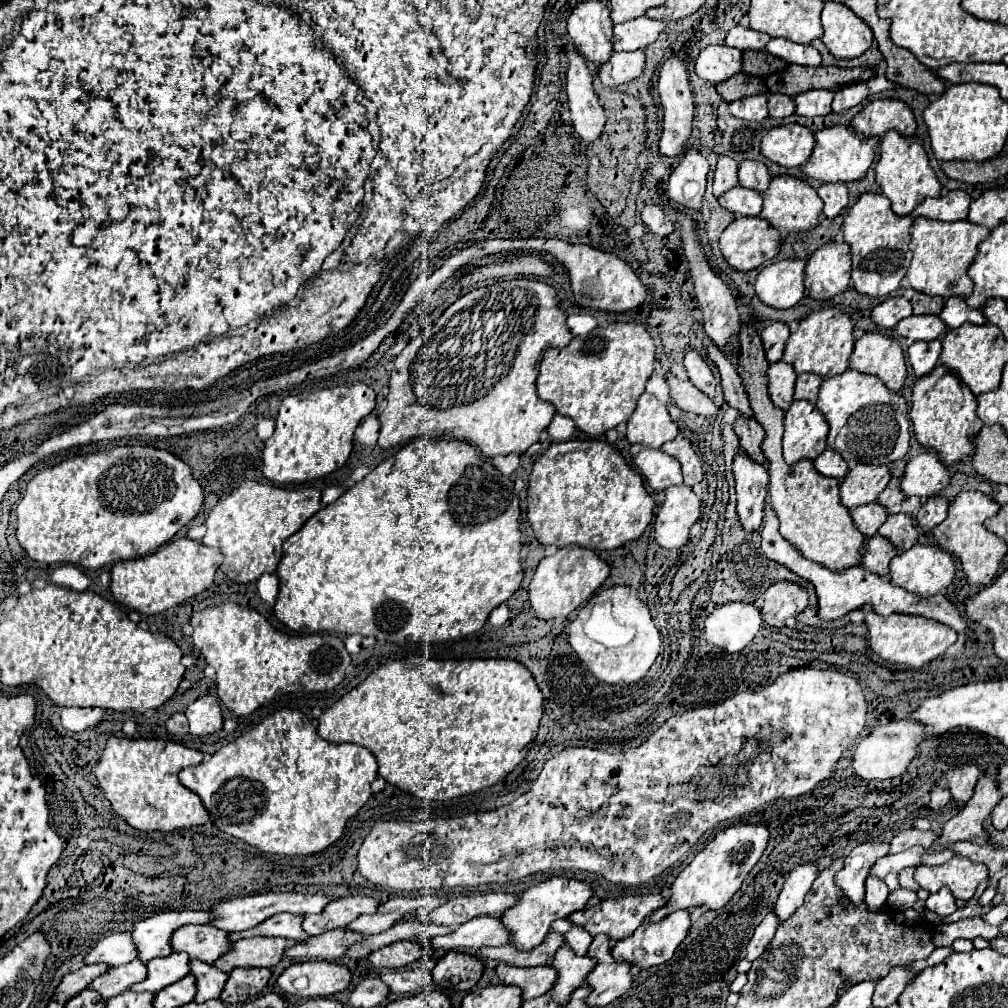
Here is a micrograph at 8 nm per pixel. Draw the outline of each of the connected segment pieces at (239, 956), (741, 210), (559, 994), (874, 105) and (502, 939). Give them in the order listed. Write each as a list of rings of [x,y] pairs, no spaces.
[[[250,937],[232,943],[232,949],[218,957],[212,965],[220,971],[230,973],[234,967],[268,967],[272,969],[282,957],[288,945],[296,941],[288,941],[284,937]]]
[[[740,185],[732,187],[728,193],[722,193],[718,197],[718,203],[740,217],[756,217],[762,211],[762,195]]]
[[[566,945],[560,947],[550,961],[550,967],[556,969],[556,973],[558,973],[558,977],[550,989],[552,999],[564,1007],[570,993],[584,983],[584,977],[594,969],[594,965],[596,965],[596,961],[592,961],[590,957],[578,957]]]
[[[878,99],[868,103],[852,119],[852,129],[862,135],[882,137],[886,131],[896,129],[902,135],[916,133],[916,119],[912,109],[898,99]]]
[[[490,915],[474,917],[462,923],[456,931],[444,937],[434,939],[434,949],[446,951],[476,951],[490,945],[504,945],[510,939],[510,933],[500,925],[498,919]]]

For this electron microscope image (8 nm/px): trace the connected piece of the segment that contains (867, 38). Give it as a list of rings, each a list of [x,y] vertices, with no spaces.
[[[826,3],[822,11],[824,35],[822,41],[838,59],[852,59],[862,55],[874,41],[872,29],[840,3]]]

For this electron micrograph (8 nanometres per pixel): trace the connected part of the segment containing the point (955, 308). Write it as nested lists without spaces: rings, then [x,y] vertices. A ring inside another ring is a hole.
[[[950,297],[944,303],[944,309],[940,313],[940,319],[948,325],[948,329],[956,329],[964,323],[968,323],[972,317],[972,309],[966,305],[964,297]]]

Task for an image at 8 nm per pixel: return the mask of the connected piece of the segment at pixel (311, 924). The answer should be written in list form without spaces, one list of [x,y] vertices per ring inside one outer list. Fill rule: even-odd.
[[[356,895],[356,897],[340,897],[330,901],[322,913],[318,915],[302,915],[302,927],[308,935],[316,935],[328,929],[338,929],[348,925],[348,921],[356,919],[362,913],[374,913],[378,907],[378,901],[372,897]]]

